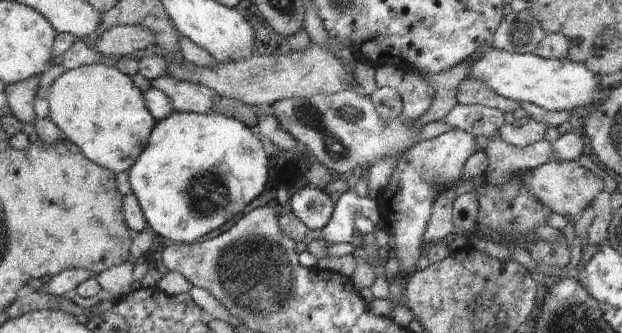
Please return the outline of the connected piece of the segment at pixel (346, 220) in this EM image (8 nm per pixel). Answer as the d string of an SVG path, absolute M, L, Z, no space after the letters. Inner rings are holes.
M347 191L340 195L332 211L328 225L319 231L308 231L304 243L307 245L312 239L326 239L328 243L350 243L354 241L356 217L362 215L372 221L379 221L379 208L375 199L360 197L356 191Z

